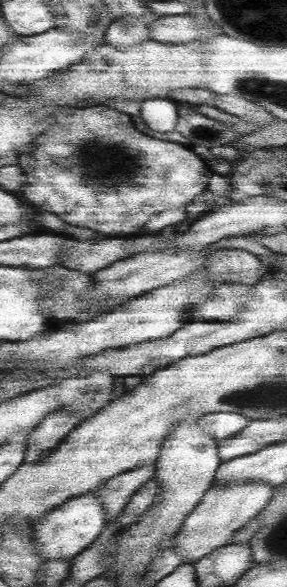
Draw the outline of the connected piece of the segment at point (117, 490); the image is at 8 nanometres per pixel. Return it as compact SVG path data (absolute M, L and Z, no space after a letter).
M155 464L134 468L108 478L97 489L91 491L103 505L107 524L115 522L115 518L122 513L131 496L143 486L144 482L155 477L155 471Z

